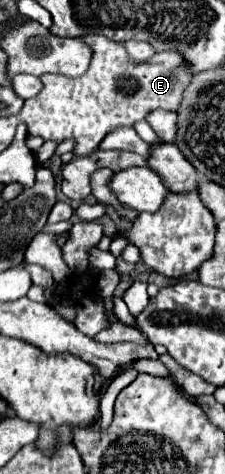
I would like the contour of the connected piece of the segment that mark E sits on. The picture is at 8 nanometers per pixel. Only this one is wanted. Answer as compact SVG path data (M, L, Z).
M87 33L79 39L93 51L89 69L75 79L59 73L45 73L39 77L43 83L41 93L27 99L19 113L31 135L39 135L45 141L55 143L73 139L73 155L85 157L93 153L101 139L117 125L133 125L151 109L177 109L183 89L193 77L187 73L187 63L177 53L159 53L153 61L135 63L127 57L121 43L103 35Z

